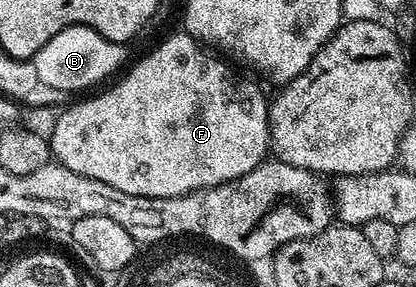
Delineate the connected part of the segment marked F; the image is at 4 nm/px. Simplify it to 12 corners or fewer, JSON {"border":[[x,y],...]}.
{"border":[[185,31],[71,105],[51,156],[180,197],[268,156],[269,97]]}

